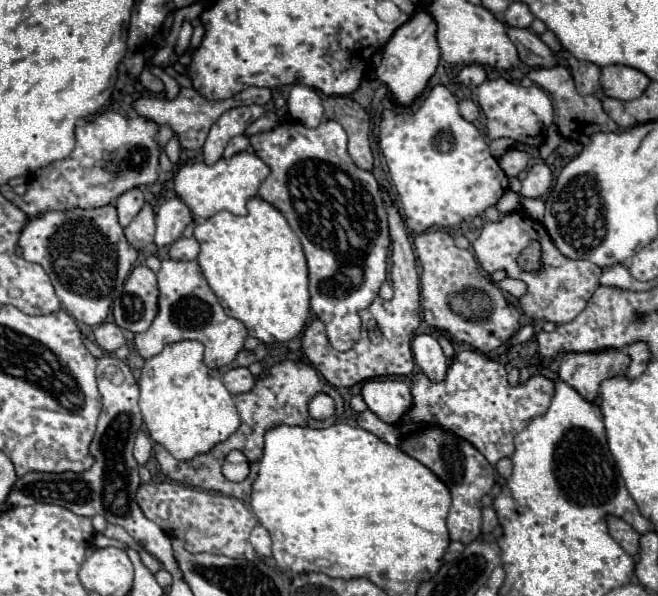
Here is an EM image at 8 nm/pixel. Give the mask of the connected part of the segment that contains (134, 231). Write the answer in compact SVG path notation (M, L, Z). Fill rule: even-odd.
M144 203L142 211L124 229L124 235L140 251L154 241L154 229L156 229L156 213L150 203Z

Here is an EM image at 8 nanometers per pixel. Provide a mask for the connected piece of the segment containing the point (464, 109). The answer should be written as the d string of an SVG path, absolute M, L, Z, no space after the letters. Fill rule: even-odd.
M466 99L466 101L460 103L460 115L462 115L464 119L468 119L468 121L474 121L474 119L478 119L480 109L478 109L478 105L476 105L474 101Z

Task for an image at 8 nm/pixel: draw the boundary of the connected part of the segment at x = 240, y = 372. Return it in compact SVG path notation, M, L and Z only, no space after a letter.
M236 367L236 369L230 369L222 375L222 383L232 395L246 393L254 387L254 375L246 367Z

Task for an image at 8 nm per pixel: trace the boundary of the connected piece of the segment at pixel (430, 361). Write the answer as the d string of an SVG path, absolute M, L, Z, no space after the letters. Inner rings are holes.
M428 333L416 335L412 341L412 353L420 369L428 375L428 379L432 381L444 379L446 369L448 369L448 359L444 357L440 343L432 335Z

